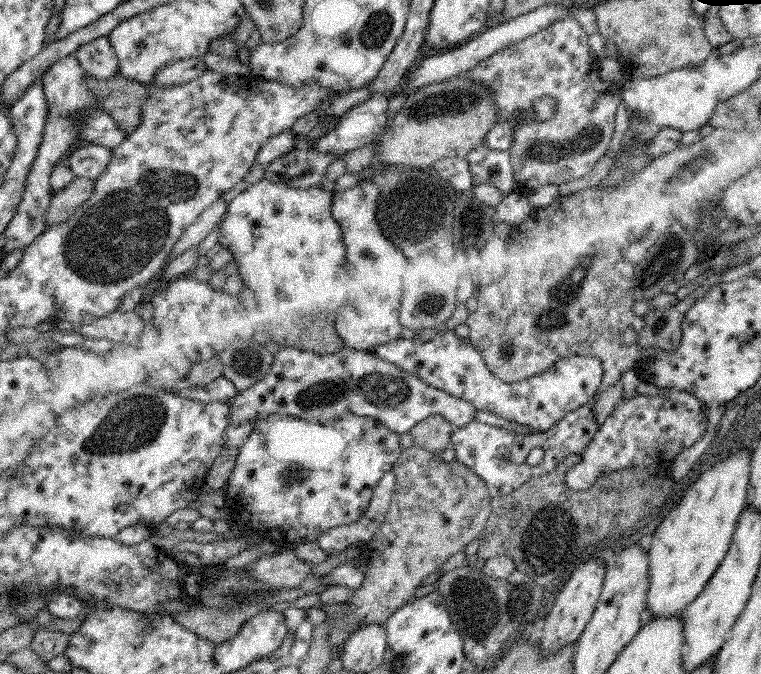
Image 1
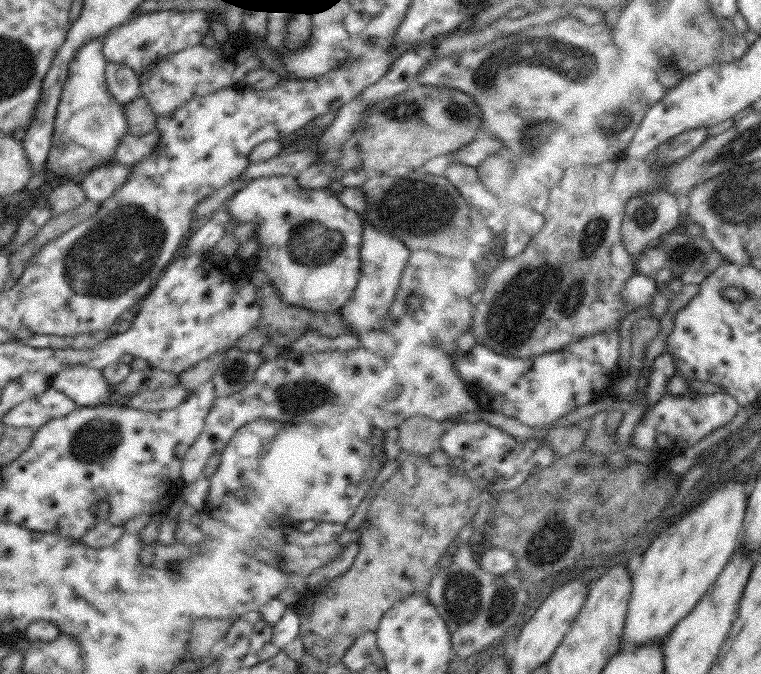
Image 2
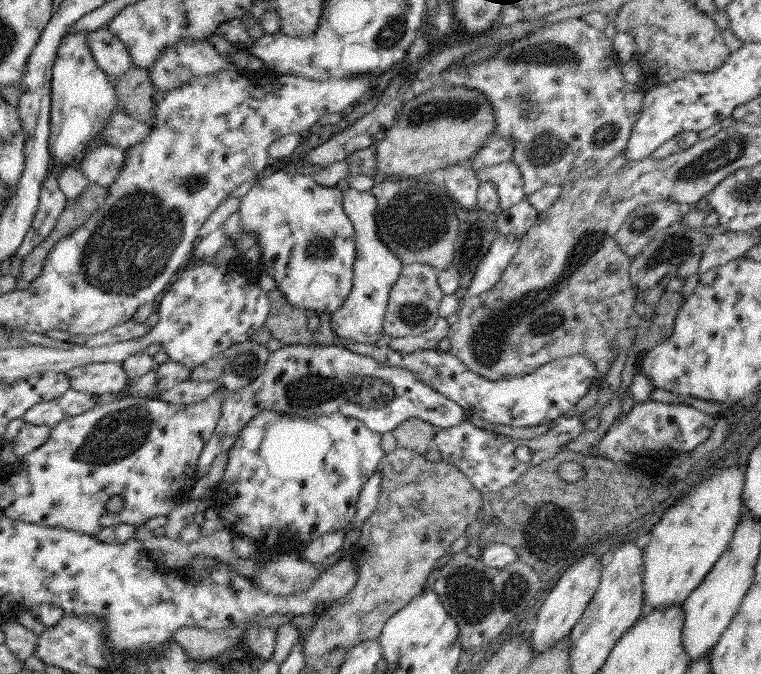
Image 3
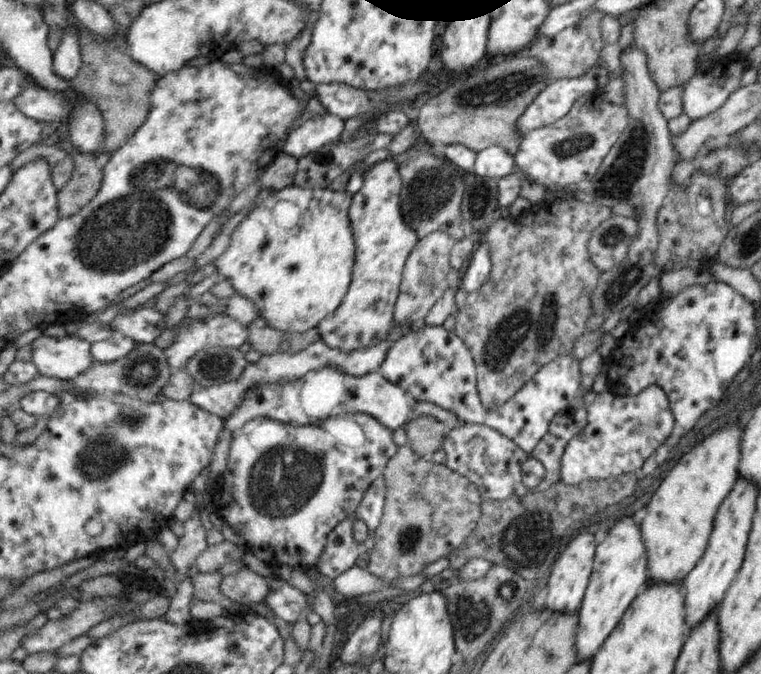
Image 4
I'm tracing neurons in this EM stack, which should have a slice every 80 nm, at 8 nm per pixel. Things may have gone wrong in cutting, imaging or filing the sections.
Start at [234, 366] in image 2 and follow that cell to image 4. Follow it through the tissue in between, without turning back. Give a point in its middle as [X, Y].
[216, 366]

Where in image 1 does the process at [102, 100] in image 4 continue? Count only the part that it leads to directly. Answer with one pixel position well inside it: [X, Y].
[124, 100]

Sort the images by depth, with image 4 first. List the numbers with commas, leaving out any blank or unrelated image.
4, 1, 3, 2

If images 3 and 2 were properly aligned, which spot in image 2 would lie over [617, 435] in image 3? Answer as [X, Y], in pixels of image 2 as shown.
[634, 425]

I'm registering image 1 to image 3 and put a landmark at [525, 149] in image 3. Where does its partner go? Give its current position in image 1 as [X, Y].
[517, 143]

